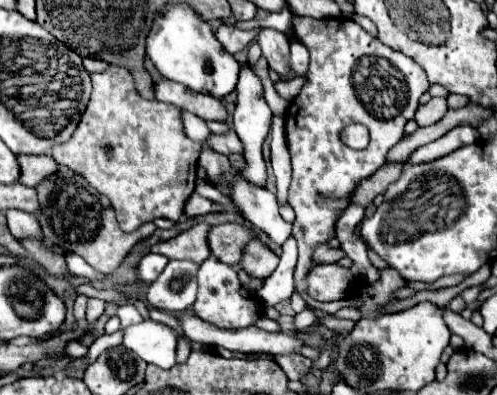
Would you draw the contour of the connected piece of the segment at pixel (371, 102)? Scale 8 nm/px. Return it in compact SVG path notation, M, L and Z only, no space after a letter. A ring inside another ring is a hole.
M298 16L294 18L294 34L310 50L310 70L306 74L308 80L302 92L294 98L294 102L290 102L284 116L288 150L292 156L292 184L288 204L296 212L292 234L298 242L298 264L294 280L302 282L306 278L306 270L314 264L314 248L334 238L334 222L338 214L348 206L348 194L362 178L370 176L386 162L386 154L404 136L404 126L410 118L414 118L414 112L418 110L418 100L430 88L430 82L426 80L422 66L414 64L410 56L382 44L376 36L370 36L362 26L348 18L316 20ZM350 124L362 124L368 128L370 144L364 150L352 150L342 142L340 134Z

